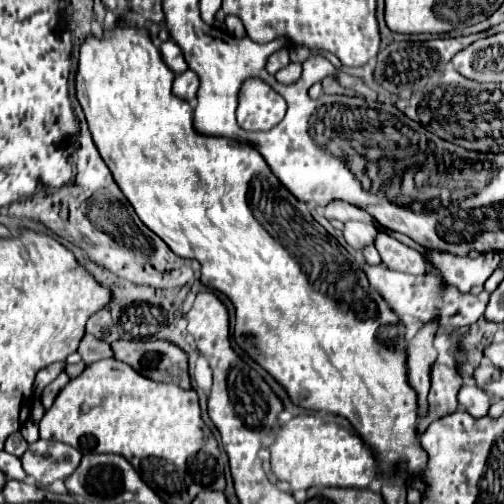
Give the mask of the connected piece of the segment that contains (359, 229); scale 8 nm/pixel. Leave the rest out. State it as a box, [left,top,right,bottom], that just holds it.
[343,222,377,254]

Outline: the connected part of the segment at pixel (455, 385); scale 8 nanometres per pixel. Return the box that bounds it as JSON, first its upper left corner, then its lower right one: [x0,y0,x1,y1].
[417,362,463,435]

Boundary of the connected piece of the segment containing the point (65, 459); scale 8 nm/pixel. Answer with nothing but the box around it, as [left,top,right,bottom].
[21,440,81,486]

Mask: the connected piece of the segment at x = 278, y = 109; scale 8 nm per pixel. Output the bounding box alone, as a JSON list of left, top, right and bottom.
[237,78,287,130]

